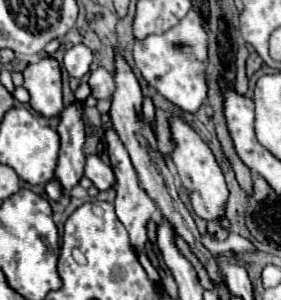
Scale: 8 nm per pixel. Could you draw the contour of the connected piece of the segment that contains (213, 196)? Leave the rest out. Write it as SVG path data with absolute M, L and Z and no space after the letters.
M169 116L169 130L171 130L171 140L175 144L175 148L169 152L169 158L173 160L179 180L183 184L183 188L189 194L193 212L207 220L207 222L219 222L221 228L231 228L227 216L225 216L225 204L227 204L227 184L223 178L223 172L211 152L211 148L207 146L207 142L187 124L183 122L179 116Z

